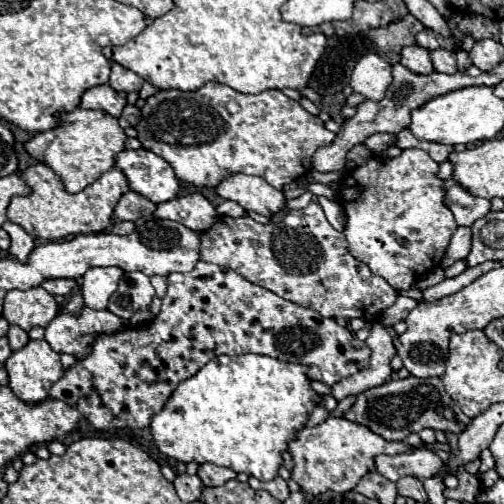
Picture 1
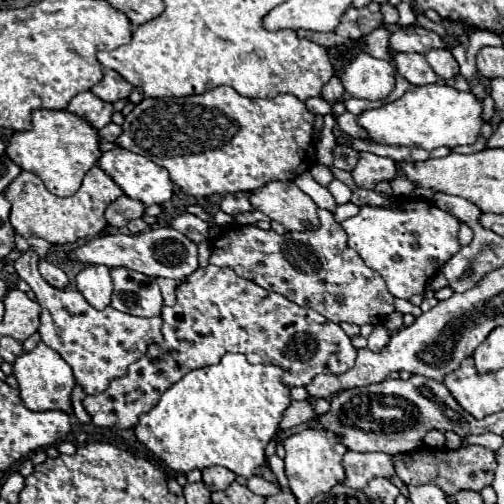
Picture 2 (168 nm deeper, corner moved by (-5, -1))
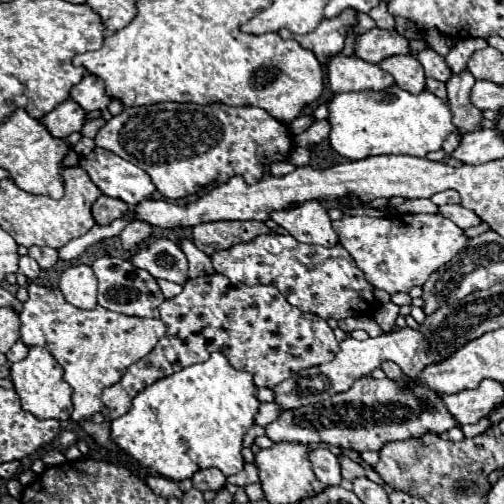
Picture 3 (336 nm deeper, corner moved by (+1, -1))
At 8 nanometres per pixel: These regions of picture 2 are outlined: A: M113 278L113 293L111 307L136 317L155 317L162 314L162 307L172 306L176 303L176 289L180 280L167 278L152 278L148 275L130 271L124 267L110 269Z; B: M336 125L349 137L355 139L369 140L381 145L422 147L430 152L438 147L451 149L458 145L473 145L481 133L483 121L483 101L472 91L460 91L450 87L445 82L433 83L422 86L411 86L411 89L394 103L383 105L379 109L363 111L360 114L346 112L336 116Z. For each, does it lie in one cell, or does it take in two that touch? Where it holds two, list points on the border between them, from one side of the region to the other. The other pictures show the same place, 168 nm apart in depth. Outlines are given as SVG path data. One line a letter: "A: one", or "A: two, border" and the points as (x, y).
A: two, border (156, 278), (156, 285), (164, 305)
B: two, border (359, 114), (358, 124), (368, 134), (369, 139)

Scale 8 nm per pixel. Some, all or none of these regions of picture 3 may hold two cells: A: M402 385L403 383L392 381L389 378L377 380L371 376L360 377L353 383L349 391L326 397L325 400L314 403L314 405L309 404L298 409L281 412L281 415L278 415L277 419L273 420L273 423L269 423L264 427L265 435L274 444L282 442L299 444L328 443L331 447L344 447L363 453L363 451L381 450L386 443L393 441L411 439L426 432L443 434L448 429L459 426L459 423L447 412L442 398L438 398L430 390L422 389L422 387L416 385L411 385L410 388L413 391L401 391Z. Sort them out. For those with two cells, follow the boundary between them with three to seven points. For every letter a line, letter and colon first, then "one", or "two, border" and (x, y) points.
A: one

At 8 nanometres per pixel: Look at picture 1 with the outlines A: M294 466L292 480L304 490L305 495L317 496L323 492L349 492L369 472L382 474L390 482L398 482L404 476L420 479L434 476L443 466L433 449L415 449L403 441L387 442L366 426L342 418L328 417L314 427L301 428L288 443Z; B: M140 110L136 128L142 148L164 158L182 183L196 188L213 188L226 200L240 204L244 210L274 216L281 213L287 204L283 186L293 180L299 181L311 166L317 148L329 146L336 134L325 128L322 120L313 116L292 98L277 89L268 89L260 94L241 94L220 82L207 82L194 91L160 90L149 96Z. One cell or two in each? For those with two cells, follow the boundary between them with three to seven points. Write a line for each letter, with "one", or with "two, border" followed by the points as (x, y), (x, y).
A: two, border (414, 448), (411, 452), (380, 453), (373, 460), (374, 470)
B: two, border (215, 188), (228, 175), (240, 172), (260, 175), (271, 185), (281, 189)

